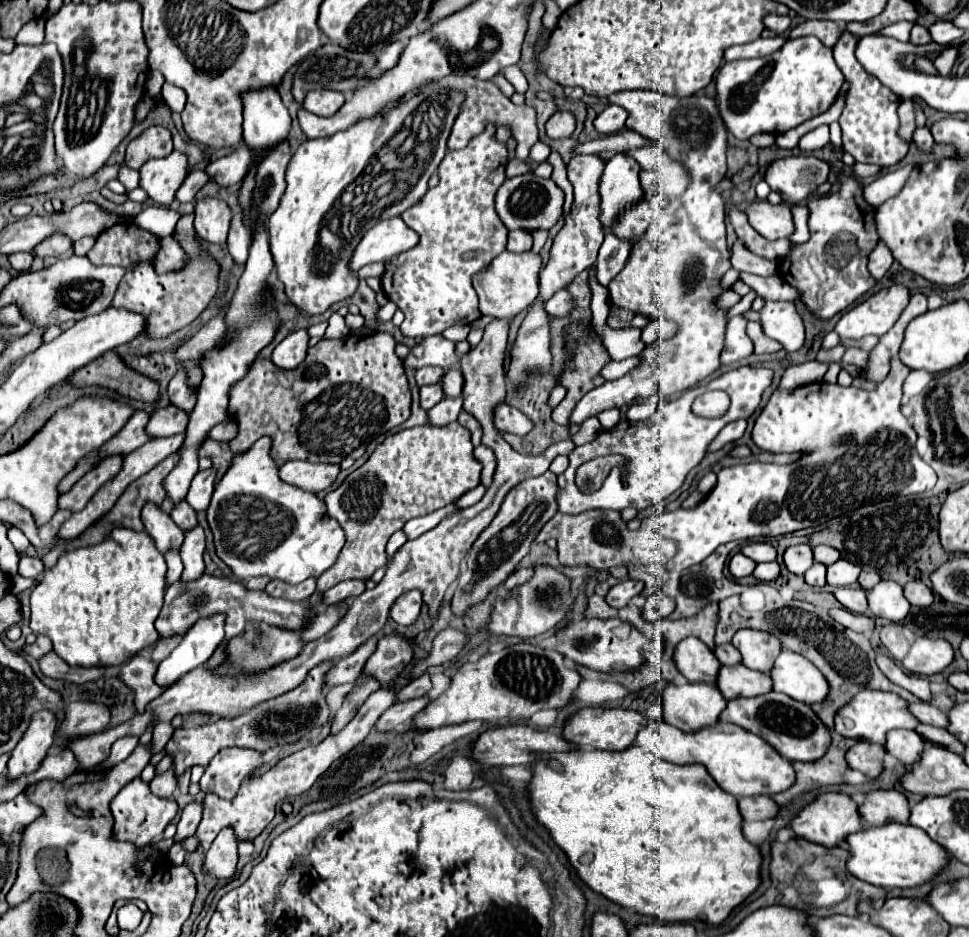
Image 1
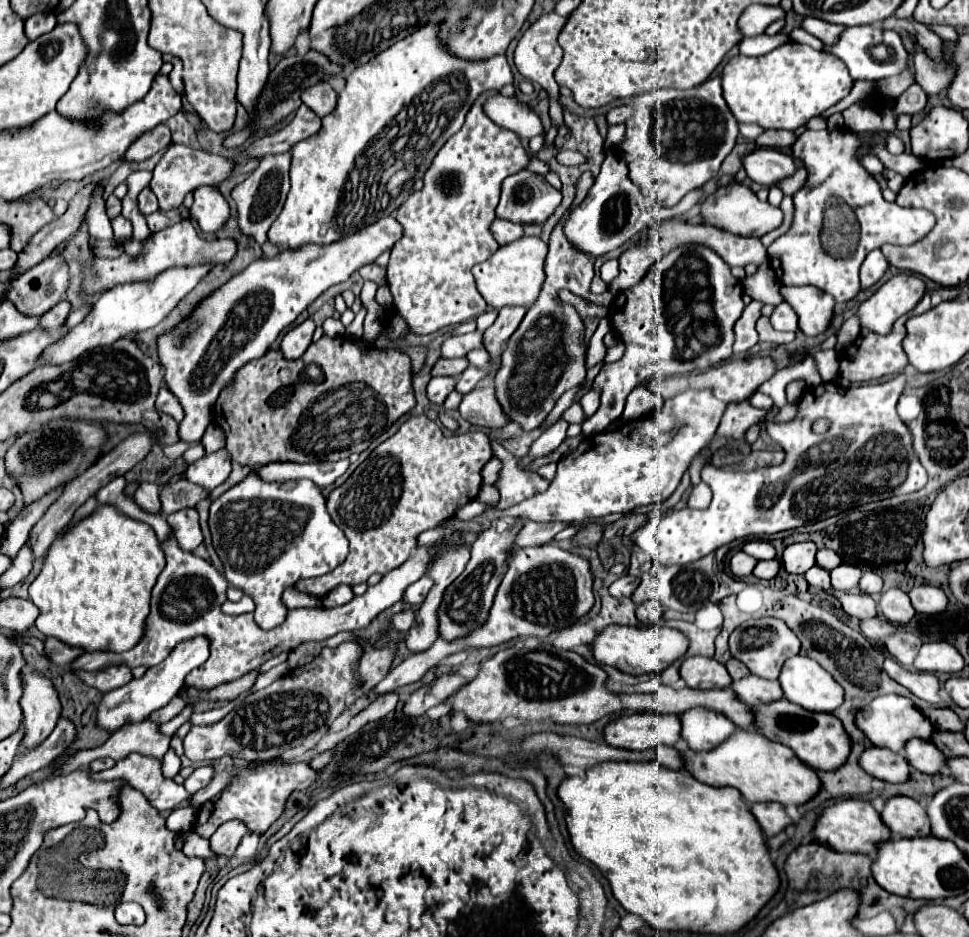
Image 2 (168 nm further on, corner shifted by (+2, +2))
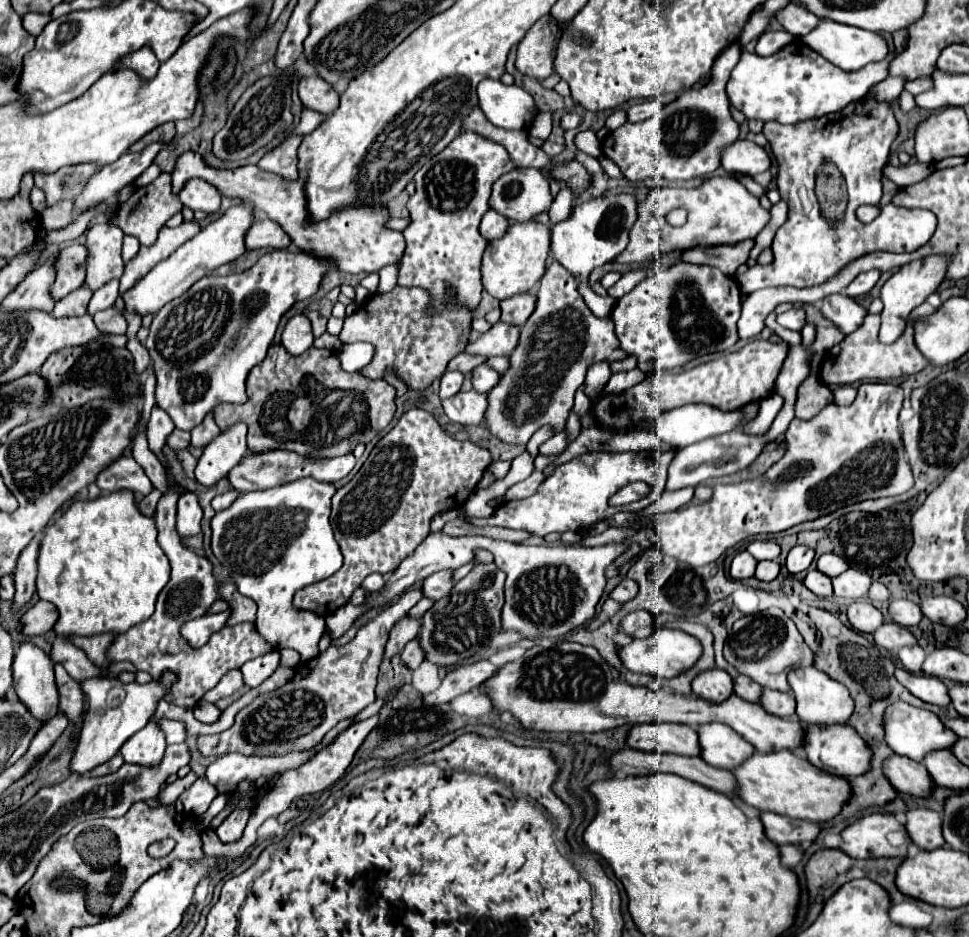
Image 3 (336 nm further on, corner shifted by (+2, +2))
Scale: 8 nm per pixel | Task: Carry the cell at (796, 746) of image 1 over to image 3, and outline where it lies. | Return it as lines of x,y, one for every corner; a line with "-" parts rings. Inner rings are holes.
811,724
805,728
803,734
803,744
801,744
801,752
807,756
807,760
831,774
837,774
841,778
847,776
857,776
861,772
869,770
869,748
865,744
865,740
861,740
861,736
857,736
857,732
853,728
849,728
847,724

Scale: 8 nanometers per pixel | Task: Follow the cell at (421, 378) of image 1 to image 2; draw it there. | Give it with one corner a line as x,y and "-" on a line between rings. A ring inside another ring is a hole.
453,358
453,360
439,360
433,368
433,376
461,376
461,372
469,366
467,358

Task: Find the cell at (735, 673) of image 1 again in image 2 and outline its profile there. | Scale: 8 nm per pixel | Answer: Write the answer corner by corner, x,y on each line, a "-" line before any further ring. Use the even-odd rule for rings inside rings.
747,676
739,682
733,682
733,690
737,692
737,698
743,700
749,706
757,704
769,704
773,700
781,700
783,692
777,680
765,680
757,676

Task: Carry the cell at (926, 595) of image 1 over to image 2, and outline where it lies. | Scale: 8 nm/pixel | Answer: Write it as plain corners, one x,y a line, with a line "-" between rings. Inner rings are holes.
917,586
909,592
909,598
919,614
941,614
949,604
947,594
935,586

